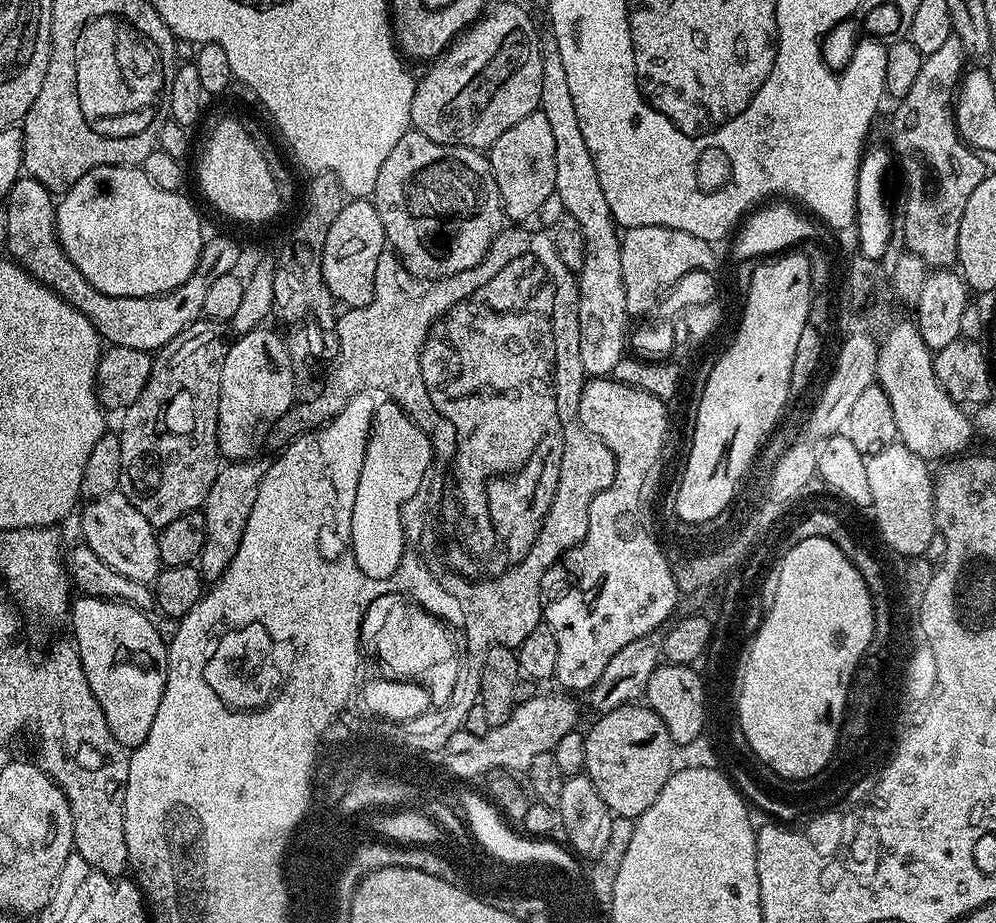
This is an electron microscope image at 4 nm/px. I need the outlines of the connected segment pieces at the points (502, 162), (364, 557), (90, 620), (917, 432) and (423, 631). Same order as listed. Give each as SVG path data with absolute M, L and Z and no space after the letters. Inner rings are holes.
M537 110L526 114L522 122L514 122L498 142L494 142L490 149L490 159L494 178L498 182L498 194L502 198L505 217L512 222L528 222L532 215L547 202L553 199L555 188L555 144L553 131L550 130L549 119L546 114Z
M408 428L404 430L404 436L398 430L378 430L370 444L370 448L374 446L374 458L370 452L370 462L366 462L364 472L359 475L351 514L352 553L358 562L358 570L370 578L387 581L388 573L396 568L396 560L400 560L401 510L418 484L418 476L406 476L408 480L404 482L402 472L420 472L420 440L422 436Z
M81 595L70 604L72 632L76 635L74 647L80 656L82 670L90 682L90 690L94 690L94 698L98 698L98 706L102 706L102 714L106 714L110 734L114 734L126 750L134 750L146 742L146 734L150 734L150 726L154 726L154 714L158 714L168 677L168 644L160 637L148 615L147 611L123 604L121 600L103 600L97 596Z
M928 348L924 354L906 354L896 372L886 372L886 364L877 362L877 366L882 366L882 379L878 381L884 392L890 398L890 404L894 406L894 422L896 423L896 435L899 443L907 445L910 451L923 457L924 460L935 462L935 460L943 461L945 458L955 457L957 454L963 453L964 448L972 440L972 432L974 433L974 424L961 405L955 402L946 394L944 387L938 382L936 371L932 365L933 349Z
M389 590L370 602L364 612L360 643L363 651L384 667L385 677L420 684L429 692L431 703L441 706L450 702L455 682L462 674L456 640L451 631L453 629L441 617L429 614L416 600Z

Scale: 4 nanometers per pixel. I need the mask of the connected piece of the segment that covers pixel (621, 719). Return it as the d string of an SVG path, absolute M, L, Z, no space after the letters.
M640 702L610 709L598 720L592 729L587 729L584 738L584 772L592 780L612 816L641 816L652 805L654 798L662 794L662 786L666 786L674 771L674 745L670 730L666 730L666 722L658 718L653 708Z

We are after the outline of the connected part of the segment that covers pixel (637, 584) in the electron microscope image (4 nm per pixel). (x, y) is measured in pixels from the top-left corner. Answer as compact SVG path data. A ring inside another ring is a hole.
M611 375L584 381L578 402L580 421L586 430L590 430L590 434L597 436L614 454L616 477L610 486L606 486L606 490L594 498L594 502L590 502L590 526L574 552L576 585L565 594L564 600L552 600L549 604L547 601L542 608L543 623L548 624L550 630L554 630L554 638L558 638L558 666L554 680L561 684L559 687L565 693L584 694L591 690L602 676L610 658L622 646L667 625L668 615L676 608L678 587L673 565L668 565L668 560L656 541L657 537L645 528L640 528L640 520L636 520L636 502L645 497L644 483L655 470L656 463L660 460L660 451L664 448L664 439L668 436L668 407L654 393L614 380Z

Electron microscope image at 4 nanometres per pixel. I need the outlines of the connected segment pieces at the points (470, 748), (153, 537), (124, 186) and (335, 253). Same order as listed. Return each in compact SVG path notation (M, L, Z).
M544 694L523 700L515 705L512 716L504 724L487 730L484 736L474 735L465 728L452 734L442 751L444 764L455 779L471 781L470 778L483 777L494 769L524 772L539 754L551 752L559 739L577 727L577 700L571 695Z
M119 490L89 501L80 518L81 539L94 554L126 576L143 584L153 583L162 569L158 534L152 523L143 517L134 504Z
M103 164L100 168L82 174L80 181L59 197L56 206L56 236L60 239L62 250L70 258L70 262L78 266L78 270L82 272L82 278L86 278L90 286L94 286L107 296L161 296L163 292L174 291L178 286L182 286L182 282L186 282L186 278L190 278L190 274L196 272L206 243L204 228L200 225L200 216L196 213L195 206L184 197L184 194L170 190L158 190L158 186L154 186L154 182L146 178L143 167L122 164Z
M368 198L349 199L342 214L334 218L322 250L322 278L326 278L332 297L345 309L365 308L374 298L374 270L378 270L378 258L384 252L385 243L382 218L375 203Z

